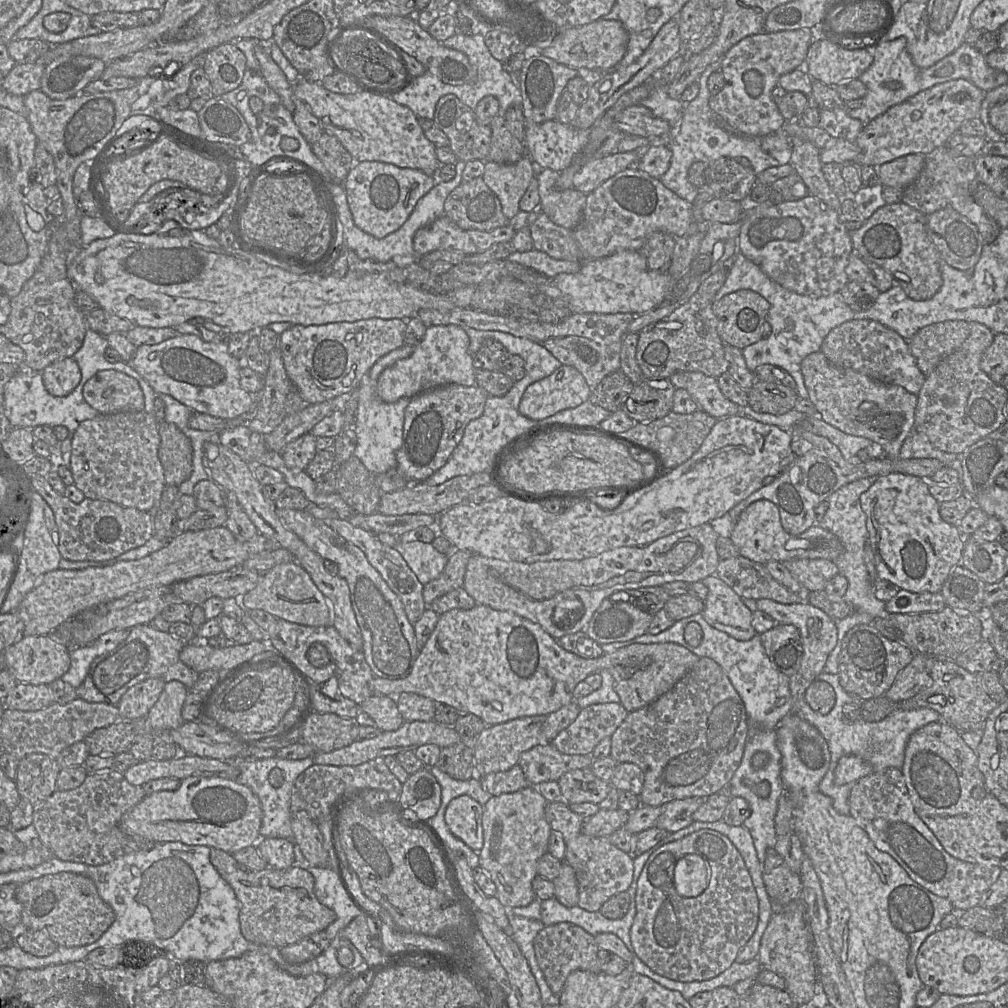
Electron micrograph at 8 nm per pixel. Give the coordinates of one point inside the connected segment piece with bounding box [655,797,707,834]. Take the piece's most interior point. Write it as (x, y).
(676, 815)

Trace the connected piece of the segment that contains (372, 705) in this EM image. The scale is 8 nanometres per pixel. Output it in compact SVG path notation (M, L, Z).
M373 695L363 701L360 710L367 713L382 731L395 731L405 722L394 697Z

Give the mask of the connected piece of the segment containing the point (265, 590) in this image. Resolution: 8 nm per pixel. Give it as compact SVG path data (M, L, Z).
M295 561L274 566L261 573L257 586L239 598L247 610L262 610L276 619L303 626L332 625L332 608L327 599L313 583L310 575Z

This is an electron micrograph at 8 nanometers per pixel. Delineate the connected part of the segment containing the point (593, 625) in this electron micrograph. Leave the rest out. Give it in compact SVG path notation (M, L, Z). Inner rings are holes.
M605 599L584 629L599 645L625 642L647 633L653 616L632 602Z

